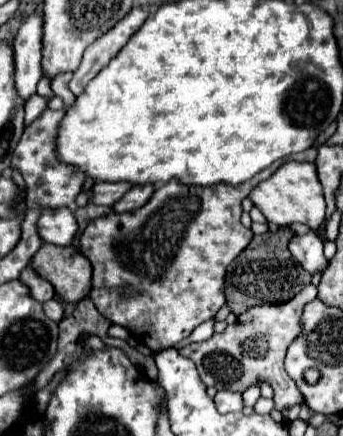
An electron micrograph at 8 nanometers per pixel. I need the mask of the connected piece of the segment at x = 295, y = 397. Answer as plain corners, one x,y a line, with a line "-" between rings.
308,284
296,298
286,304
254,306
240,314
234,324
228,324
222,334
214,334
212,338
198,344
188,344
178,352
196,364
198,374
206,386
214,386
216,390
244,392
250,386
260,386
260,382
268,382
274,388
276,410
282,410
284,406
294,406
302,402
302,394
284,370
284,356
290,342
300,336
300,316
304,304
314,300
316,292
318,290

